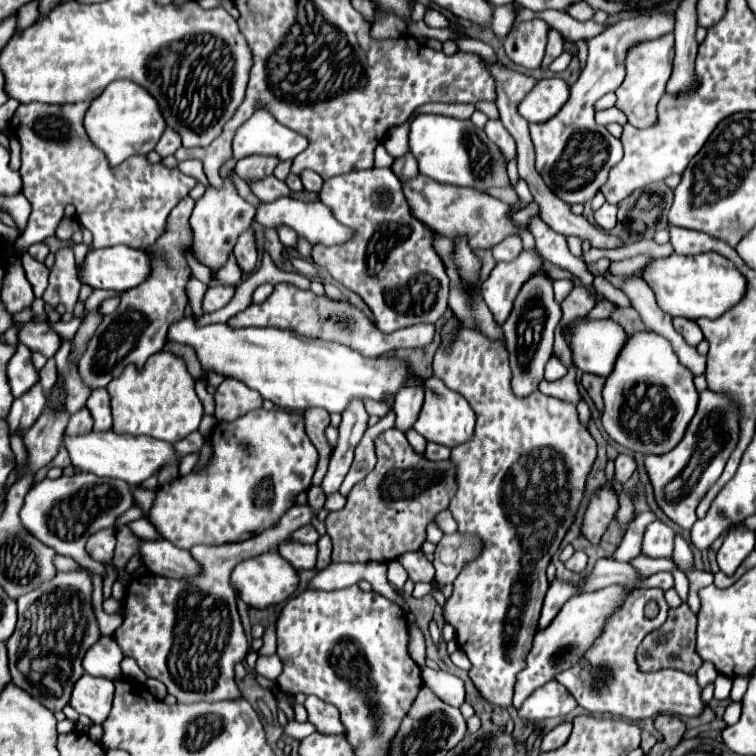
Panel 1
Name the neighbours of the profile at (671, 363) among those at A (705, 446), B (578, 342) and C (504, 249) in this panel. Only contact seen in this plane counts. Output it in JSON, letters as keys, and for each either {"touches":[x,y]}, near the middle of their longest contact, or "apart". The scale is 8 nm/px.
{"A":{"touches":[683,436]},"B":{"touches":[617,357]},"C":"apart"}

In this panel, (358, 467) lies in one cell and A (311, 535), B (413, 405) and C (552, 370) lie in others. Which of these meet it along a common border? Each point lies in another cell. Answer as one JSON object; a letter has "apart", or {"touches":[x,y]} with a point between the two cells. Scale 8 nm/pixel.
{"A":"apart","B":{"touches":[395,416]},"C":"apart"}

